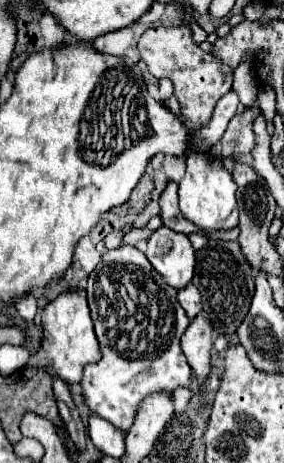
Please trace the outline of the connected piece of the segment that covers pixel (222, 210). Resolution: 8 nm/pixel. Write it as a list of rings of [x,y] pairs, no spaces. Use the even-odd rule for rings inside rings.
[[[190,153],[186,157],[186,173],[180,181],[180,211],[204,233],[228,231],[238,227],[238,203],[236,203],[236,183],[230,171],[212,153]]]

